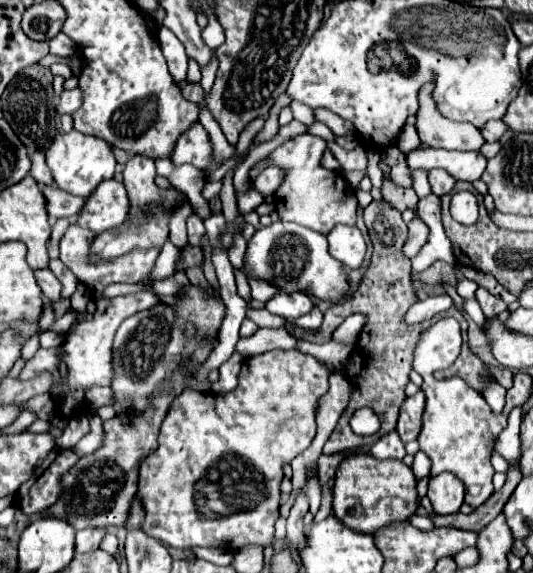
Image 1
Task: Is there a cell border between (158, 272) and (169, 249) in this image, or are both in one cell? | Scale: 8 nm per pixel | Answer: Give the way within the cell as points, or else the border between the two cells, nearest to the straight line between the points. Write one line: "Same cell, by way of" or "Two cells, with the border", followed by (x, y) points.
Same cell, by way of (166, 261)

